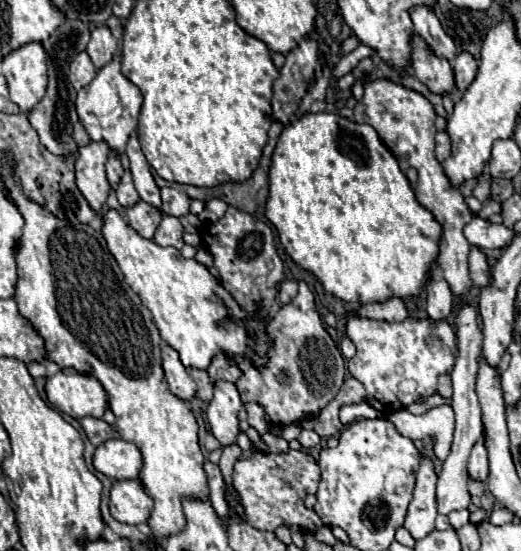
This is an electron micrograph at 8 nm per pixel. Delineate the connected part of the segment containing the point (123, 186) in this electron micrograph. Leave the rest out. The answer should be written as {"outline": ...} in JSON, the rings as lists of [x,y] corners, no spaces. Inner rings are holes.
{"outline":[[[125,172],[119,186],[117,186],[117,200],[123,208],[129,208],[129,206],[135,206],[139,202],[139,194],[133,186],[133,180],[131,180],[131,174]]]}

